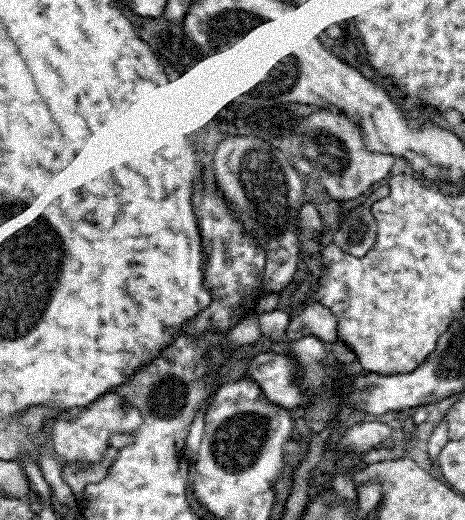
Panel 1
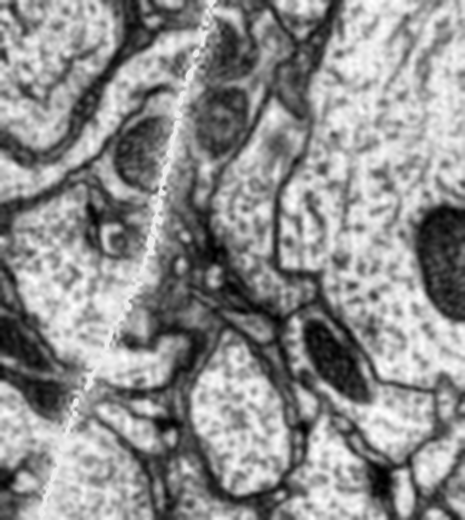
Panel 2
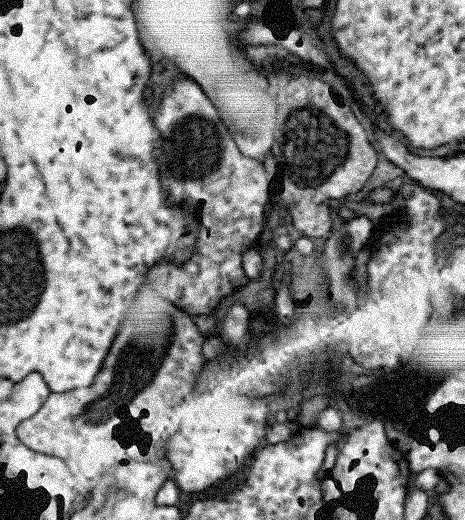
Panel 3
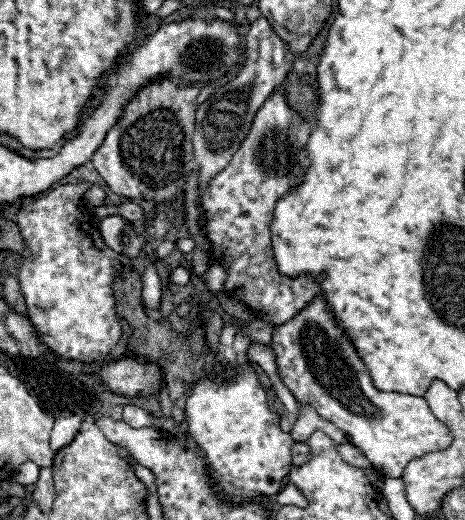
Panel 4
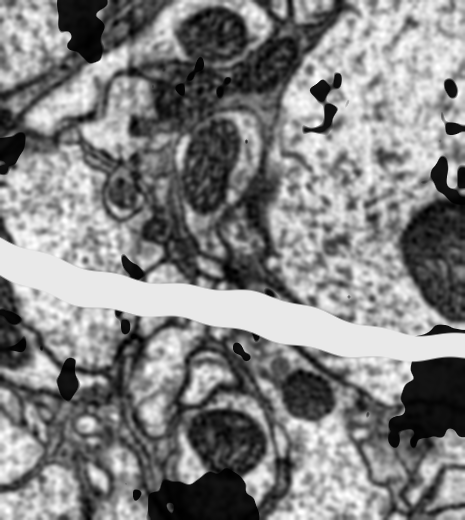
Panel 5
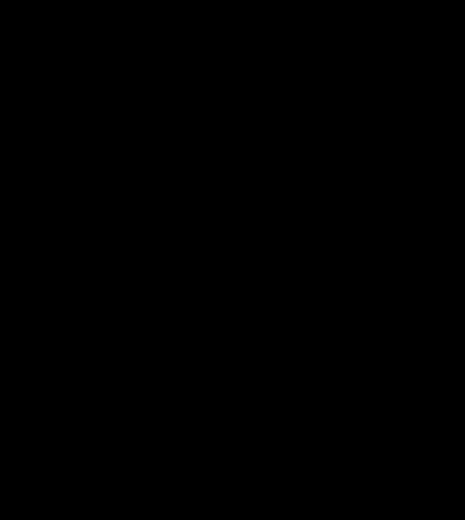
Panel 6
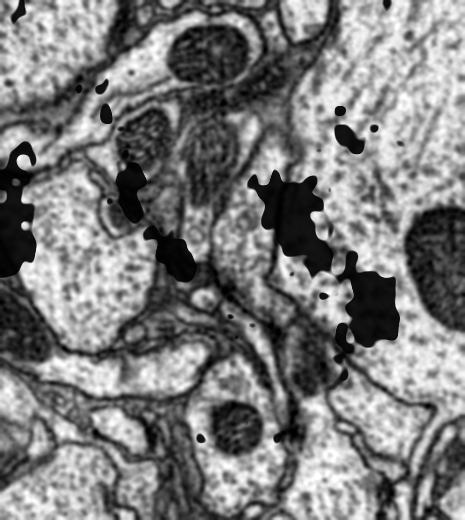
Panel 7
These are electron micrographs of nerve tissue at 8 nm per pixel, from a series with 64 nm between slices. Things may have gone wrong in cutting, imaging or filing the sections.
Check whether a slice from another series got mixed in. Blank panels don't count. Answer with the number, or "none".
none

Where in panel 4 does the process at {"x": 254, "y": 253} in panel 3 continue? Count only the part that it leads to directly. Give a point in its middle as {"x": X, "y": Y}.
{"x": 215, "y": 278}

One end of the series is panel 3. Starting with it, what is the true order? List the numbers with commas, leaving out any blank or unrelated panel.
3, 4, 2, 7, 1, 5

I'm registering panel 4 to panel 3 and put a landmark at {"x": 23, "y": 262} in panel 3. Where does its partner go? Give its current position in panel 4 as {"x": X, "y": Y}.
{"x": 447, "y": 266}

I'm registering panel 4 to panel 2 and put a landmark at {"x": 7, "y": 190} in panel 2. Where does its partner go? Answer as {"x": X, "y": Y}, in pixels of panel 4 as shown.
{"x": 10, "y": 181}

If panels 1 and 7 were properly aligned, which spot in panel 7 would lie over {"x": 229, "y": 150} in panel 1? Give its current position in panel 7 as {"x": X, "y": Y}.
{"x": 246, "y": 131}

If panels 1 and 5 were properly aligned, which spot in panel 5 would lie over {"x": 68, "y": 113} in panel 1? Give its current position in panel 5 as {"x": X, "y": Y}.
{"x": 388, "y": 125}

